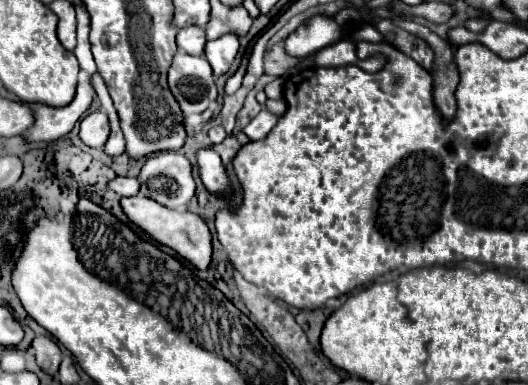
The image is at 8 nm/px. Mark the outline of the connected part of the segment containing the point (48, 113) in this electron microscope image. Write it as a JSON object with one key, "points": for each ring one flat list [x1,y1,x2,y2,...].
{"points":[[86,80,86,82,78,82,74,100,62,108,54,108,48,104,30,104,30,108,34,110,36,122,26,132,26,138,32,142,40,142,40,140,52,142,68,134,74,128,74,124,80,120,80,116,92,106,94,96,96,96,96,90,92,86,92,80]]}

